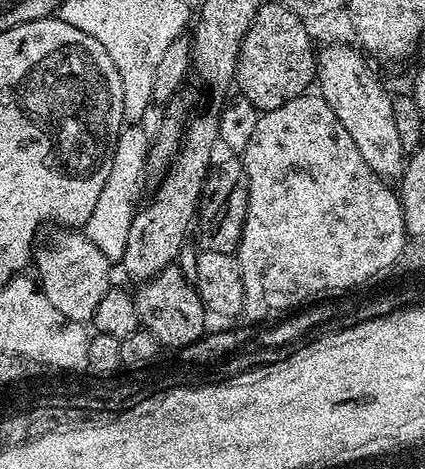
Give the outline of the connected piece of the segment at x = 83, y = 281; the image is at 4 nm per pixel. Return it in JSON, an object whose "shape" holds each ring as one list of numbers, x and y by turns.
{"shape":[[54,226,46,231,37,237,32,253,32,268,38,271,37,283,48,302,52,302,52,306,56,306,64,318,72,318,77,324,85,325,93,321,96,306,100,306,100,298,104,298,104,294,108,294,112,287,111,261,82,230]]}

